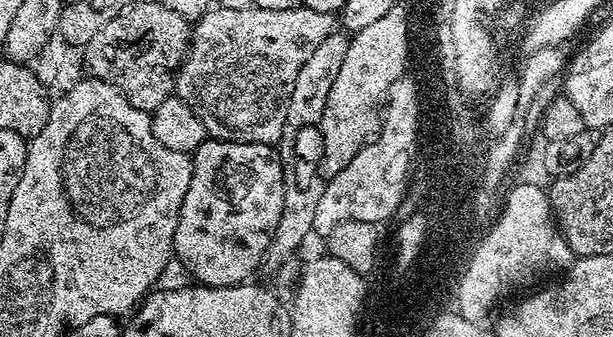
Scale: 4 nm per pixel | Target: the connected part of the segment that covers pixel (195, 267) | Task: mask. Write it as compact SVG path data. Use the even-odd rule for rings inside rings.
M209 138L202 146L197 147L191 156L192 176L190 185L186 189L186 197L182 201L182 209L178 217L178 225L174 233L174 255L177 260L184 262L184 267L193 275L197 284L205 287L235 287L253 278L252 270L261 266L267 246L270 245L272 234L275 233L275 227L278 225L278 219L282 214L282 201L284 186L286 184L286 169L280 165L280 159L275 155L273 148L267 143L224 143L220 139Z

